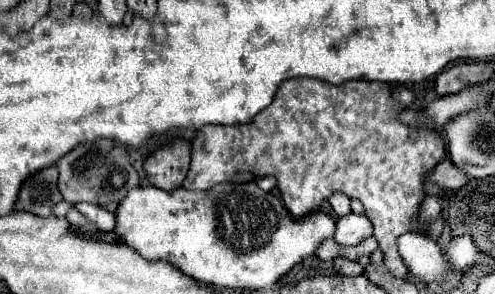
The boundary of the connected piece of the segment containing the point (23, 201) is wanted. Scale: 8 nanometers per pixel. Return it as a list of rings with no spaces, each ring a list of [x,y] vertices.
[[[44,167],[42,171],[34,171],[26,183],[22,183],[16,209],[28,211],[38,217],[48,217],[52,213],[52,207],[62,201],[62,195],[58,191],[58,169],[56,167]]]

